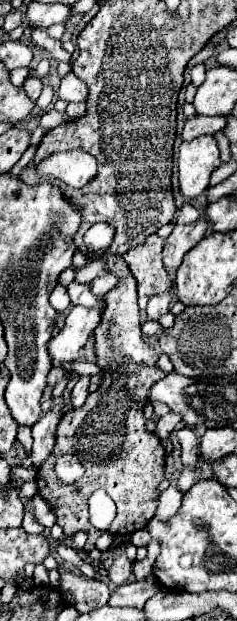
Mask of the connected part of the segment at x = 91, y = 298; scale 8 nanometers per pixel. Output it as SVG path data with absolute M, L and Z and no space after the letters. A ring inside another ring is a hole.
M71 282L67 286L67 292L69 292L69 298L71 298L71 306L85 306L85 308L93 308L97 306L97 296L91 294L89 290L89 284L77 284L77 282Z

